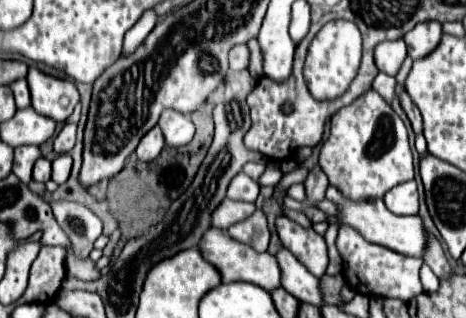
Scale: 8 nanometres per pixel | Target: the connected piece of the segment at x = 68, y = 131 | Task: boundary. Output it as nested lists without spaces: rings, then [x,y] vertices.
[[[66,121],[62,131],[56,135],[54,139],[54,151],[60,155],[60,153],[68,153],[76,143],[76,123],[70,123]]]

